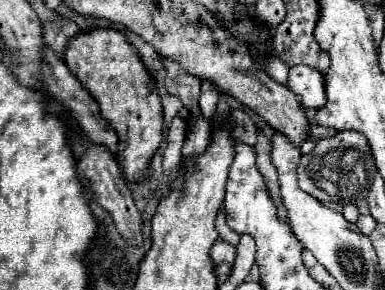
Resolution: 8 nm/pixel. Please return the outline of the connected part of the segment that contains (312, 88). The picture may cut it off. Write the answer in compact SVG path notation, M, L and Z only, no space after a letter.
M295 65L289 69L287 87L301 97L303 107L319 109L325 105L325 77L307 65Z

